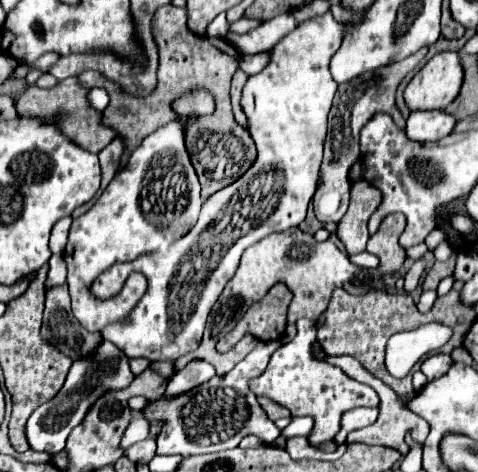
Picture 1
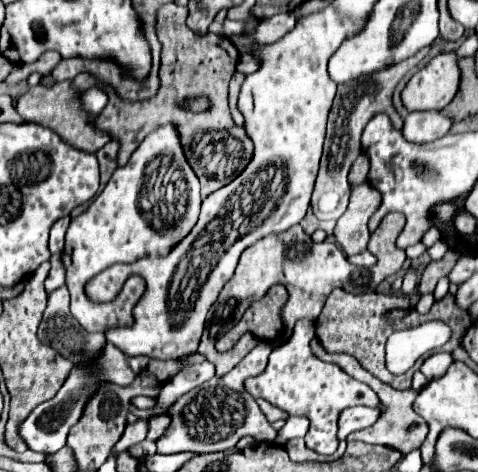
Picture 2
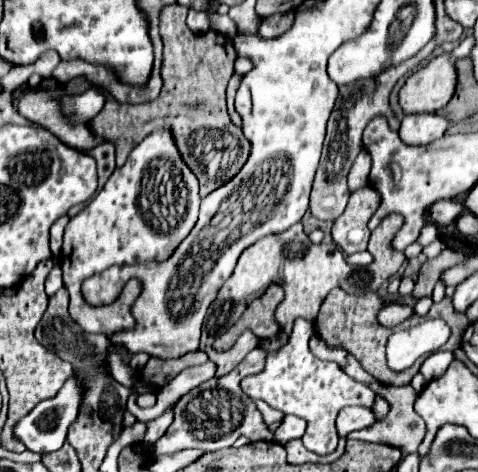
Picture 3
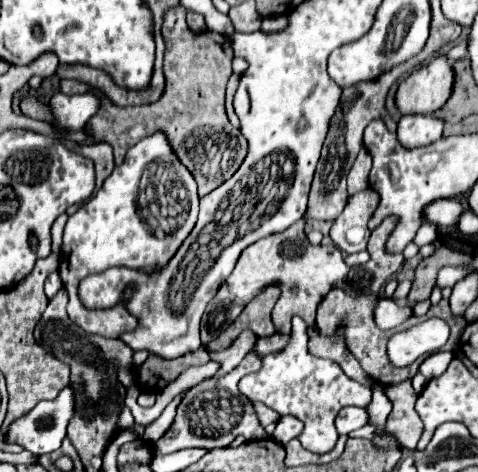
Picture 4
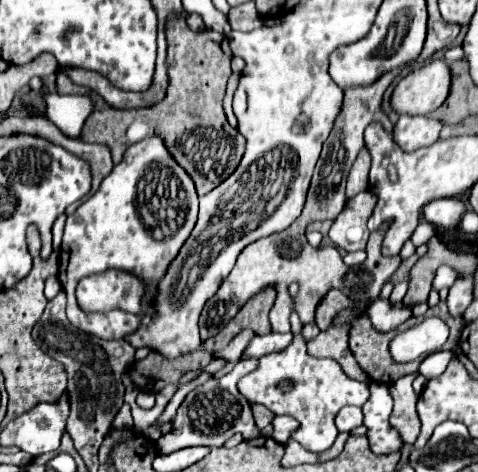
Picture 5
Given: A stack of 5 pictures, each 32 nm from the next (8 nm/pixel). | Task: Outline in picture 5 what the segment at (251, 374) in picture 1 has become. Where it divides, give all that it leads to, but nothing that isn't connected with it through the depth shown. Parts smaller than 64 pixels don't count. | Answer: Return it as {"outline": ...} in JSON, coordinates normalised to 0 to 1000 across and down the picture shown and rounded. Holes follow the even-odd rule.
{"outline":[[[506,763],[473,797],[464,797],[456,805],[444,801],[427,818],[402,826],[385,843],[381,860],[372,864],[360,915],[351,924],[339,924],[326,936],[331,958],[364,958],[364,953],[377,953],[377,949],[389,949],[389,945],[410,945],[410,941],[427,941],[427,945],[452,949],[452,945],[464,945],[494,915],[502,915],[510,928],[536,928],[536,924],[544,924],[544,911],[531,903],[523,856],[515,852],[510,839],[502,839],[502,831],[494,822],[498,805],[510,792],[527,788],[536,780],[536,771],[540,771],[536,763]]]}

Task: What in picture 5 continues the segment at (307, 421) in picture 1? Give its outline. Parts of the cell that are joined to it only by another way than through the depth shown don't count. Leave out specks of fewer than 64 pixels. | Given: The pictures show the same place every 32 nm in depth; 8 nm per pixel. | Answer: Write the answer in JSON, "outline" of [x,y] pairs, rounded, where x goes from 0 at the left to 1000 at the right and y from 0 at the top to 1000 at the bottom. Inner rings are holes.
{"outline":[[[577,881],[569,890],[569,907],[573,907],[569,928],[577,928],[586,941],[598,941],[603,936],[603,919],[615,907],[623,907],[623,894],[615,886],[607,886],[607,881]]]}

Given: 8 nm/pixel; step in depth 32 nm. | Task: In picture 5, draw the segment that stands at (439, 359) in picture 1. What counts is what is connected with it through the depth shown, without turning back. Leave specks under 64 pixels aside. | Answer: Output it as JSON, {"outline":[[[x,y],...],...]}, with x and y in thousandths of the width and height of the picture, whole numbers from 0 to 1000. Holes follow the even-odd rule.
{"outline":[[[912,746],[912,750],[900,750],[900,754],[891,754],[883,763],[883,771],[879,771],[874,784],[895,805],[900,801],[912,801],[912,797],[921,797],[933,784],[941,758],[946,758],[946,746]]]}

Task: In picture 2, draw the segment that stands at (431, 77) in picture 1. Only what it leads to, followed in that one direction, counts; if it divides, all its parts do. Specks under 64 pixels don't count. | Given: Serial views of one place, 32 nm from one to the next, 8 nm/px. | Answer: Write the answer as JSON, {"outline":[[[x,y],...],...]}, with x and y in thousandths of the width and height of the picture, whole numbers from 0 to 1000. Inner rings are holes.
{"outline":[[[929,110],[879,144],[841,191],[841,220],[854,237],[925,233],[958,195],[962,148],[954,119]]]}

